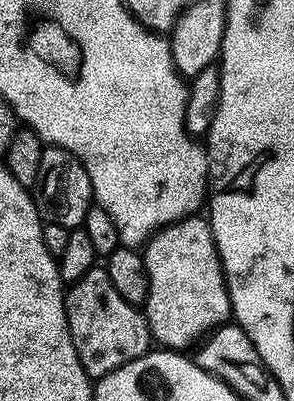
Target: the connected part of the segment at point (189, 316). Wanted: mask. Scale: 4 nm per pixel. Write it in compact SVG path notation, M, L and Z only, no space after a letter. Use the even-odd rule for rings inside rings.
M189 218L155 234L145 250L149 291L145 315L152 339L168 351L183 352L203 334L226 325L233 316L231 296L210 225Z

